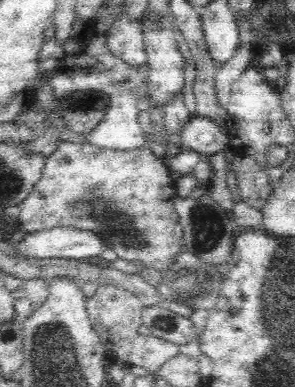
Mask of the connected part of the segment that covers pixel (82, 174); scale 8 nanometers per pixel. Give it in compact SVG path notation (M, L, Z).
M60 142L47 157L40 179L30 195L19 203L19 221L24 230L38 232L56 226L78 227L104 237L119 259L128 262L140 261L143 270L153 269L157 273L173 267L175 258L184 245L183 231L175 210L174 197L177 183L170 176L170 168L163 158L158 158L148 143L133 150L101 148L86 142Z

